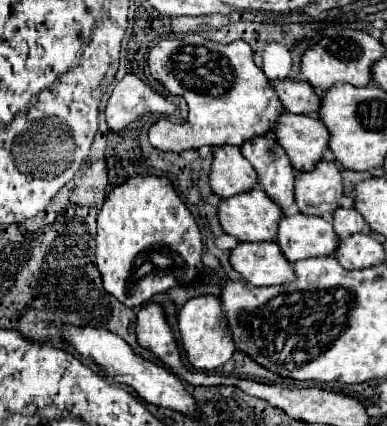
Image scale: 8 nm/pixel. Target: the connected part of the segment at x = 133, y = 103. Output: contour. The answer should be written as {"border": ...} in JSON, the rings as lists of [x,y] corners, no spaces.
{"border":[[[126,74],[114,88],[108,106],[106,106],[106,122],[110,130],[118,132],[130,122],[146,116],[160,114],[168,116],[176,110],[176,106],[162,94],[154,92],[146,82],[142,82],[136,74]]]}

